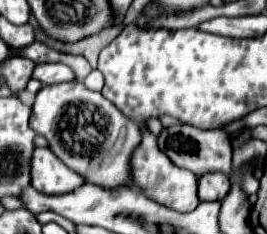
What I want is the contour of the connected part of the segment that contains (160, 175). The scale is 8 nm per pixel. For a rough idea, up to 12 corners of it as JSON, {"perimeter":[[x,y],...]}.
{"perimeter":[[142,131],[132,181],[144,195],[188,213],[200,203],[196,175],[184,171]]}

